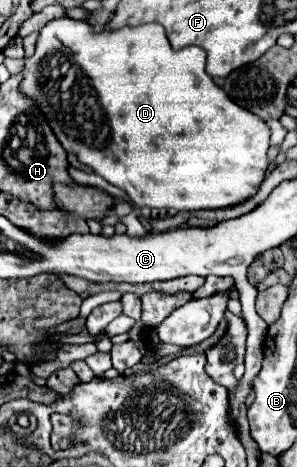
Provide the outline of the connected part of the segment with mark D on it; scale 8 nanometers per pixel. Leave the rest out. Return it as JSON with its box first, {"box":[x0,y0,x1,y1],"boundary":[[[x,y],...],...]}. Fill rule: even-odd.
{"box":[21,16,269,210],"boundary":[[[69,16],[65,18],[57,18],[57,20],[51,20],[39,34],[37,38],[37,44],[35,44],[35,54],[29,56],[29,58],[23,58],[23,80],[21,80],[21,94],[31,98],[39,108],[41,108],[42,114],[47,119],[48,124],[52,128],[57,140],[61,142],[61,146],[65,148],[65,152],[71,152],[77,156],[79,162],[91,166],[99,176],[103,176],[107,182],[119,186],[121,190],[127,192],[127,196],[131,198],[131,202],[135,204],[135,208],[143,208],[143,206],[149,206],[149,208],[175,208],[175,210],[205,210],[205,208],[227,208],[227,206],[233,206],[233,204],[239,204],[243,202],[245,198],[249,198],[251,194],[257,192],[259,184],[263,182],[263,176],[265,176],[265,170],[269,166],[267,162],[267,150],[269,150],[269,128],[267,124],[259,118],[259,116],[253,116],[253,112],[245,112],[245,108],[233,104],[233,100],[229,100],[229,96],[225,96],[225,92],[207,76],[205,72],[205,52],[197,46],[189,46],[189,48],[183,48],[183,50],[171,50],[169,46],[169,40],[167,40],[167,34],[165,34],[165,28],[157,22],[149,22],[149,24],[141,24],[141,26],[123,26],[123,28],[109,28],[109,24],[105,24],[101,30],[95,30],[93,24],[87,24],[87,20],[73,20]],[[49,52],[61,52],[69,62],[77,64],[77,74],[75,78],[71,78],[69,82],[69,90],[77,96],[75,100],[81,98],[81,102],[75,102],[75,104],[83,104],[85,108],[81,110],[81,128],[62,128],[59,124],[59,116],[57,116],[57,110],[51,108],[49,104],[49,94],[43,92],[43,74],[39,74],[39,66],[41,66],[41,60],[45,56],[49,56]]]}

